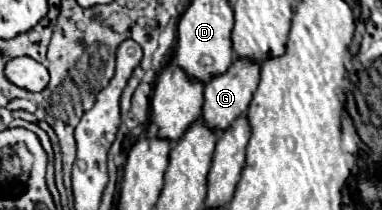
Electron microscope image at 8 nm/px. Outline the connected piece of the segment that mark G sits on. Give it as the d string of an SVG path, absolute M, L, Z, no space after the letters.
M237 58L231 68L205 84L205 104L203 104L203 124L213 132L225 132L239 116L243 116L251 104L253 92L259 84L259 64Z

